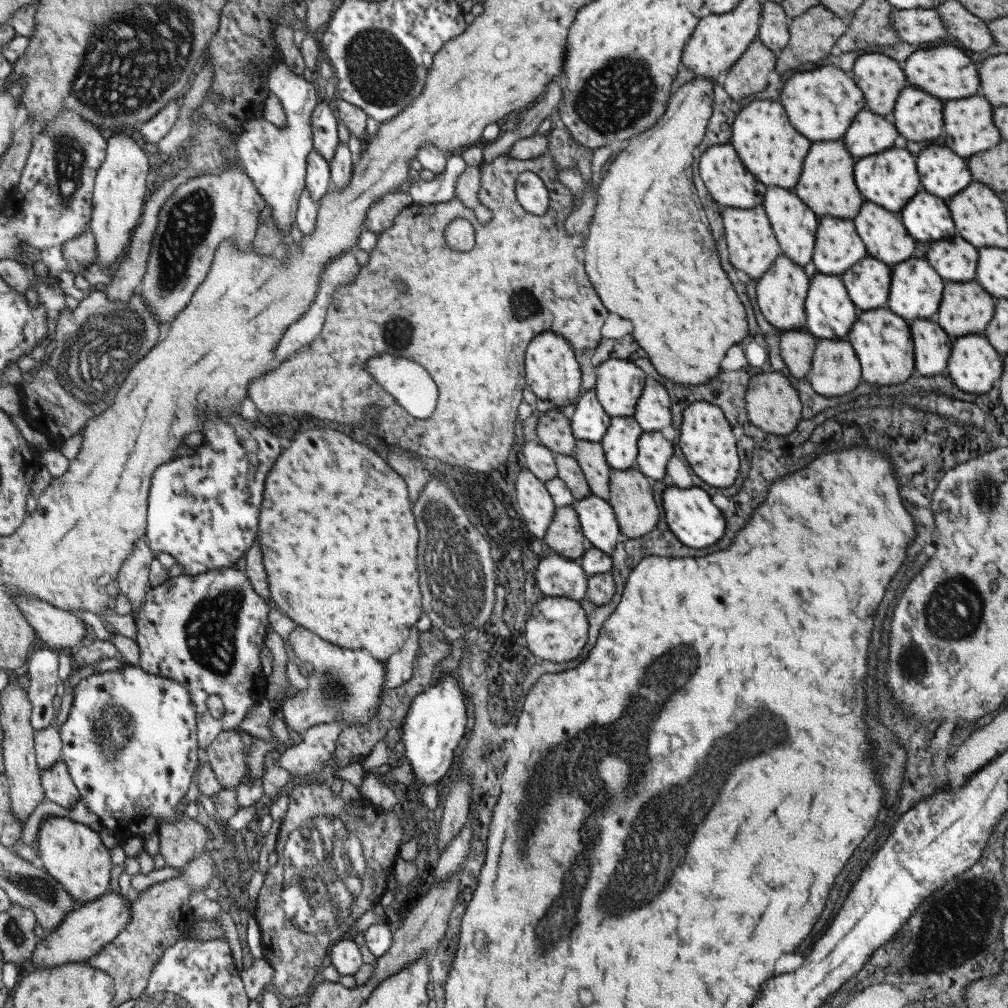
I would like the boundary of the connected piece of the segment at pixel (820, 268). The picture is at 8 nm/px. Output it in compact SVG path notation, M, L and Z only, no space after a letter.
M834 216L819 218L812 257L812 262L814 262L818 273L840 277L850 266L854 266L856 262L860 262L867 255L867 248L864 241L858 236L852 219L836 218Z

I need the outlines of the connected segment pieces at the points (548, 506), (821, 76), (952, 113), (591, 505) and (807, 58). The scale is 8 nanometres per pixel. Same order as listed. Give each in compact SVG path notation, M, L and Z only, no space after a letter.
M526 468L518 474L515 504L527 525L527 529L534 536L544 539L557 508L550 493L546 490L544 482L540 482Z
M821 66L816 70L798 72L785 82L779 102L784 106L792 126L812 142L820 140L840 140L854 116L864 108L866 100L854 84L851 74L846 74L837 67Z
M980 94L945 101L943 103L943 122L943 130L946 132L945 146L950 147L958 156L965 159L996 146L1002 138L992 122L990 104Z
M591 494L582 500L576 499L572 506L578 513L587 544L610 555L621 535L612 505L606 499Z
M822 5L814 6L802 16L790 18L788 22L788 31L790 31L790 40L782 50L776 52L776 67L777 74L783 74L787 70L798 68L806 62L820 62L826 55L836 52L836 42L844 32L848 30L848 22L841 19L826 9Z

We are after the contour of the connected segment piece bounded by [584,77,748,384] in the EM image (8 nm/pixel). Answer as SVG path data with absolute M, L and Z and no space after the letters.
M710 77L695 78L687 84L682 85L675 93L672 93L666 112L656 120L655 126L641 132L639 135L629 139L620 153L612 155L607 163L603 173L602 181L597 188L598 202L595 206L595 214L588 228L588 238L585 238L585 265L588 272L589 280L594 286L602 304L608 309L609 313L617 314L622 318L630 320L634 325L631 334L636 342L644 351L646 356L658 373L662 376L668 376L674 382L684 382L684 384L700 384L706 380L712 380L712 376L716 376L720 372L720 362L724 358L724 354L728 352L728 348L736 342L742 342L742 338L748 334L748 324L746 324L746 314L744 314L744 306L738 300L734 286L728 279L726 272L720 264L718 248L715 246L714 238L710 234L710 226L708 226L708 218L696 210L696 206L700 208L698 196L696 196L696 187L694 187L692 172L692 164L694 164L694 148L704 140L710 116L712 116L712 106L714 104L714 85L716 80Z

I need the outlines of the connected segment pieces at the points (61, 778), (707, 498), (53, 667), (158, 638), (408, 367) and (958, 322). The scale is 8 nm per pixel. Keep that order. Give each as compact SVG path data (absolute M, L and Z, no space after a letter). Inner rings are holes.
M58 760L50 770L42 770L40 780L44 787L44 796L62 808L70 810L81 800L79 790L72 782L64 760Z
M668 488L659 503L670 530L690 548L706 548L722 538L722 532L726 530L724 514L712 504L712 496L702 488Z
M40 648L35 651L25 671L29 673L28 699L32 703L31 724L35 731L42 730L54 723L58 711L54 708L57 694L58 651Z
M236 563L230 565L230 567L222 569L210 569L206 573L200 573L198 575L186 575L182 574L177 577L170 577L166 582L152 587L148 590L148 595L146 596L147 602L144 604L142 610L138 611L134 615L137 634L136 643L140 647L140 662L138 666L144 669L146 672L162 676L164 678L170 678L174 682L178 682L180 686L184 686L185 690L188 692L190 699L194 702L194 708L196 712L196 722L197 722L197 741L198 750L200 750L201 756L205 756L207 752L208 745L214 741L214 739L222 732L222 730L230 730L236 728L238 724L246 717L248 711L257 705L262 699L266 699L266 679L267 676L262 672L262 663L260 663L260 650L265 646L265 635L266 626L268 623L268 614L270 614L270 607L268 603L264 601L264 598L260 594L256 593L254 586L247 579L246 571L242 563ZM216 695L222 699L224 704L224 715L221 718L214 718L212 714L208 711L208 706L206 705L206 700L210 696Z
M380 353L380 356L374 355L366 361L366 372L374 378L374 382L378 382L386 392L392 394L398 404L413 418L426 419L434 413L439 396L438 387L424 366L412 362L409 358L396 358L390 354Z
M975 280L945 283L935 320L953 338L983 334L992 320L995 300Z

